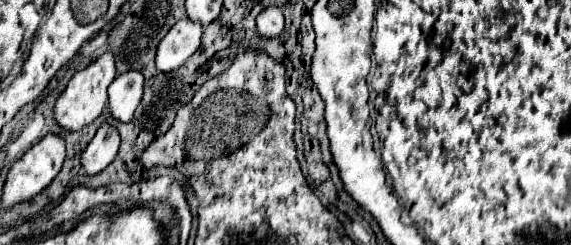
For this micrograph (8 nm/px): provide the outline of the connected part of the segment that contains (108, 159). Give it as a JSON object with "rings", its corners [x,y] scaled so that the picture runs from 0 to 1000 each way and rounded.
{"rings":[[[180,506],[142,629],[142,702],[149,718],[166,718],[184,694],[198,661],[205,604],[208,547],[194,506]]]}

